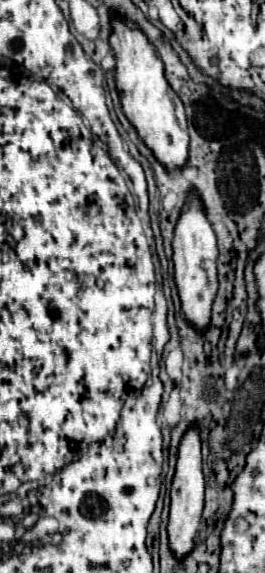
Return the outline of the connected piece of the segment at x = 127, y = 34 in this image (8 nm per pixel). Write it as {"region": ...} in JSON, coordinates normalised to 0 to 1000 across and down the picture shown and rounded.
{"region":[[[449,30],[426,33],[426,61],[419,82],[434,89],[442,120],[434,120],[434,145],[457,169],[464,197],[487,215],[517,225],[517,236],[547,246],[547,253],[577,264],[585,277],[630,295],[668,298],[706,288],[713,277],[713,232],[706,232],[706,208],[698,190],[668,162],[638,152],[615,124],[615,110],[547,65],[547,58],[517,47],[464,40]]]}

